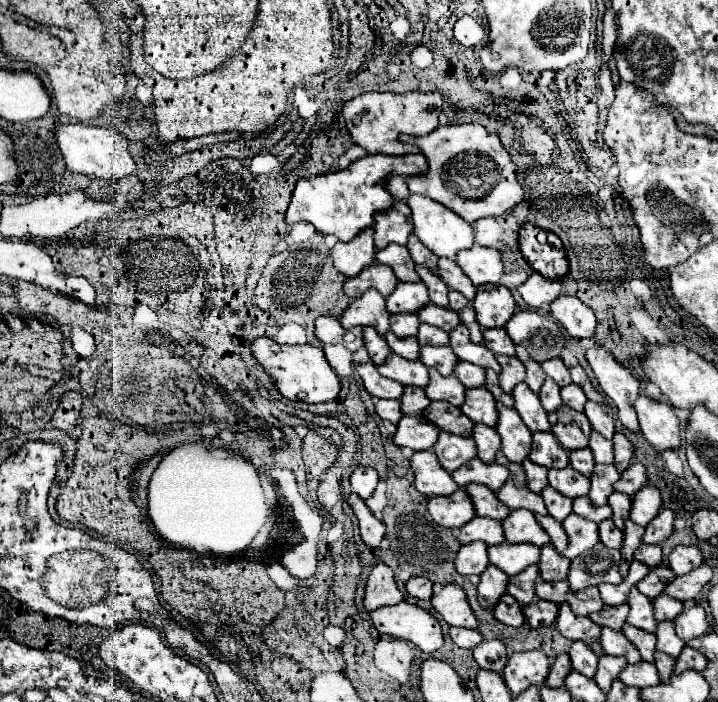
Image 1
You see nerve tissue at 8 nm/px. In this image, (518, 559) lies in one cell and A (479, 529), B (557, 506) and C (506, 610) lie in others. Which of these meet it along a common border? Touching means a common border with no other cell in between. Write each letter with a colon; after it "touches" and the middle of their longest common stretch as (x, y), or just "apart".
A: touches (497, 544)
B: apart
C: apart

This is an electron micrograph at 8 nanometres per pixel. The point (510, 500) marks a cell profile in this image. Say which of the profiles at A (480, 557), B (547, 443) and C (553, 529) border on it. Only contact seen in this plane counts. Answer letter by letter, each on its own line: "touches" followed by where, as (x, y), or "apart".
A: apart
B: apart
C: touches (541, 514)

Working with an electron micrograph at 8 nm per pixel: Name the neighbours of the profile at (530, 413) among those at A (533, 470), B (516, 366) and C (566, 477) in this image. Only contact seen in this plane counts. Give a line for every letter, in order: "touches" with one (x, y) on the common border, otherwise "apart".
A: apart
B: touches (515, 385)
C: apart

